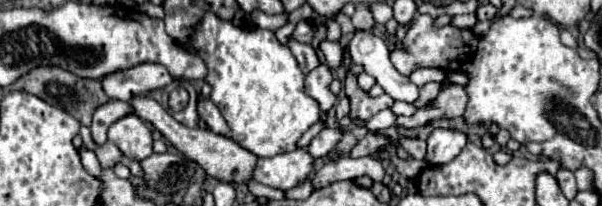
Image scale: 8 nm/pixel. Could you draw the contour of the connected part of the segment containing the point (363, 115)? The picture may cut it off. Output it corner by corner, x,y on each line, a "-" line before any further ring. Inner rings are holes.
346,45
344,47
344,67
346,67
348,75
346,75
346,81
344,81
344,91
346,91
346,97
350,99
350,117
366,123
373,114
390,108
394,104
394,99
386,93
380,95
380,97
370,97
366,91
362,91
356,83
356,75
350,73
350,65
352,65
352,59
350,59
348,45

